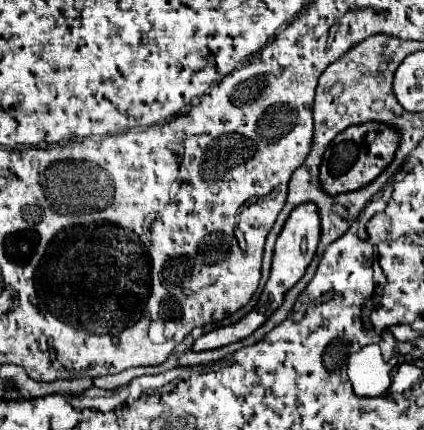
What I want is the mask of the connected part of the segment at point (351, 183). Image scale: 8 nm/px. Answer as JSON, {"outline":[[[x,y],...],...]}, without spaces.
{"outline":[[[363,123],[341,131],[325,149],[319,169],[321,189],[327,195],[339,195],[363,189],[375,177],[379,177],[379,173],[385,171],[385,167],[391,163],[397,151],[397,141],[399,133],[383,123]]]}

